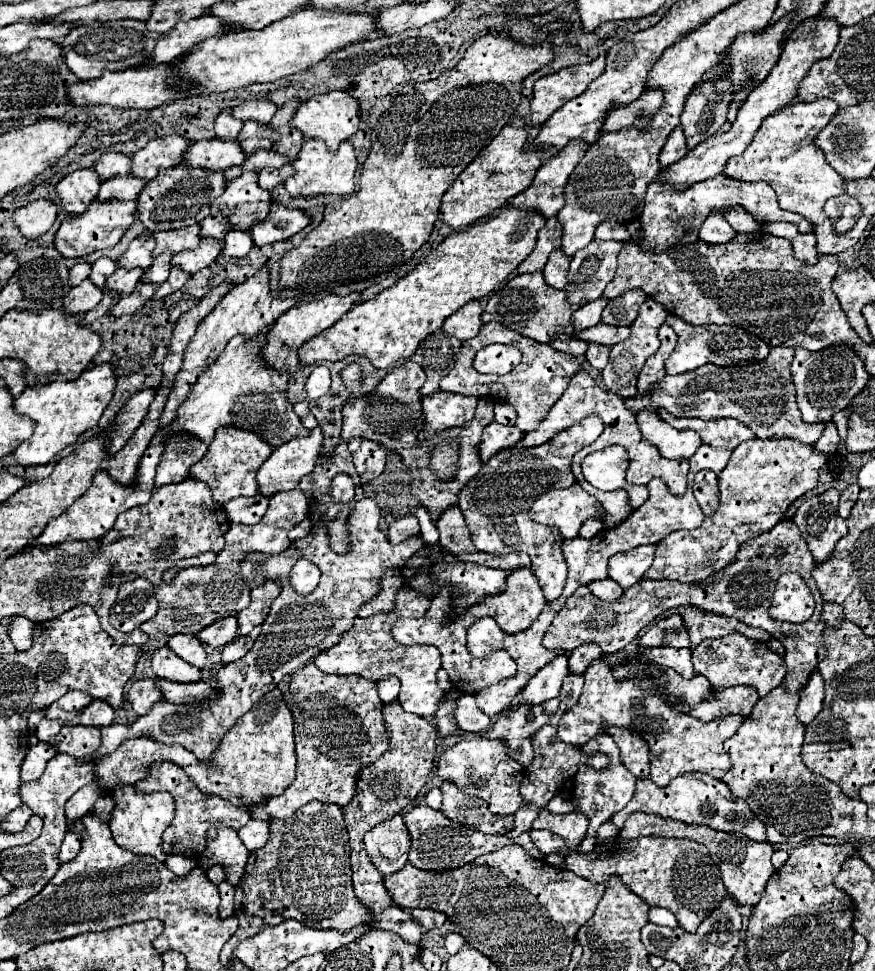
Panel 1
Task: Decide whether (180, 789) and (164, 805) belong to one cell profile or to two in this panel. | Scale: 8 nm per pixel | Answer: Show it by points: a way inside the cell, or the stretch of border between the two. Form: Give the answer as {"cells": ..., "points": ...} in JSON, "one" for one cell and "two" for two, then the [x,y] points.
{"cells":"two","points":[[133,785],[141,793],[168,792],[174,798],[176,803],[174,819],[162,834],[163,849],[167,855]]}

